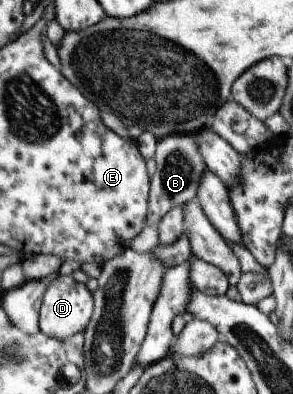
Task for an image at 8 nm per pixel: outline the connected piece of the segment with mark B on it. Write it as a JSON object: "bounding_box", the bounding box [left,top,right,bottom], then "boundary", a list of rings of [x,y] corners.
{"bounding_box":[147,133,206,226],"boundary":[[[192,133],[170,134],[158,139],[154,152],[154,174],[149,179],[147,195],[147,224],[157,226],[160,218],[174,206],[183,206],[195,200],[198,182],[202,172],[206,170],[204,160],[200,157],[200,150],[194,142]]]}

